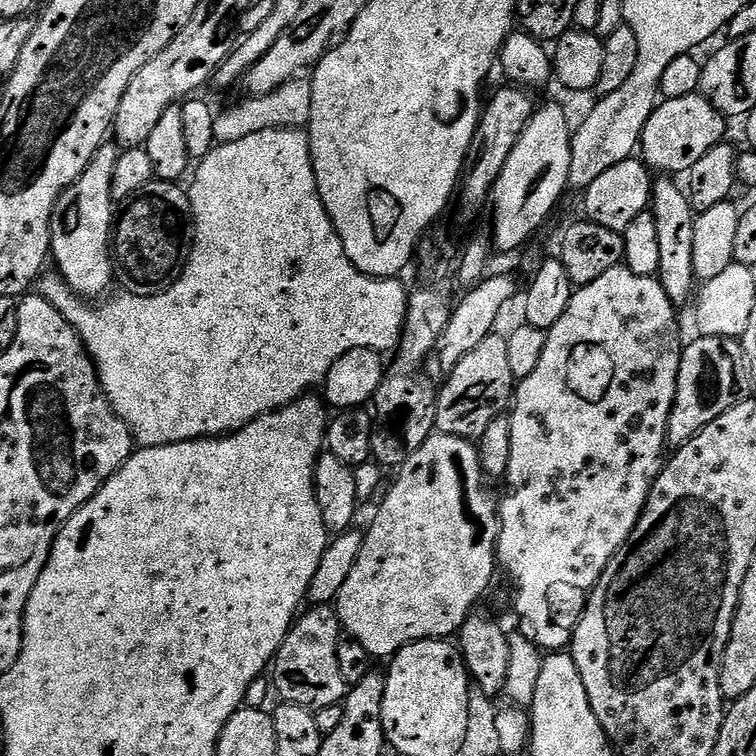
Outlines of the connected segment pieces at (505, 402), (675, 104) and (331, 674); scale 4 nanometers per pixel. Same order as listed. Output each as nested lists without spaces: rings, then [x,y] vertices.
[[[493,334],[486,337],[476,349],[470,350],[470,354],[466,354],[466,358],[462,358],[462,362],[458,362],[458,366],[454,366],[452,372],[447,373],[445,380],[448,381],[442,384],[436,398],[437,433],[476,442],[479,441],[482,434],[486,434],[486,426],[490,426],[490,422],[494,422],[494,418],[505,415],[514,396],[514,381],[510,374],[509,352],[506,350],[507,341],[507,335],[504,334]]]
[[[699,91],[689,96],[673,96],[657,103],[640,136],[639,155],[656,174],[686,174],[715,144],[725,139],[726,118]]]
[[[312,606],[309,609],[288,629],[288,637],[276,654],[270,676],[275,691],[276,688],[280,691],[281,701],[319,710],[341,703],[350,685],[342,678],[342,670],[338,667],[338,642],[342,638],[342,625],[335,607]]]

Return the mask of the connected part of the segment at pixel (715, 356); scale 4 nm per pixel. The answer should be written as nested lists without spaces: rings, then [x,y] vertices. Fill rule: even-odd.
[[[701,335],[695,339],[680,353],[676,397],[668,419],[667,447],[672,450],[690,442],[690,438],[710,426],[718,414],[726,414],[726,410],[738,406],[738,402],[749,399],[751,392],[748,391],[754,384],[753,377],[748,374],[748,361],[744,359],[744,345],[739,339]]]

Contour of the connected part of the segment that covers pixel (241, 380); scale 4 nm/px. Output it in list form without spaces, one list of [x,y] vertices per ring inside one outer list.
[[[297,78],[286,82],[278,90],[274,90],[265,96],[254,96],[244,98],[237,108],[232,108],[229,112],[220,112],[214,122],[214,138],[216,139],[216,147],[210,154],[206,154],[204,159],[195,165],[194,171],[191,173],[192,188],[187,189],[188,201],[192,203],[192,226],[194,235],[192,237],[192,253],[186,262],[186,266],[182,270],[182,274],[178,278],[178,282],[174,282],[174,286],[170,286],[165,292],[159,292],[153,296],[129,296],[127,294],[119,294],[113,300],[105,299],[101,308],[95,308],[95,303],[85,302],[81,297],[73,292],[69,284],[63,280],[58,274],[41,275],[38,281],[38,292],[46,298],[46,302],[50,302],[50,306],[54,306],[54,310],[58,310],[58,314],[62,314],[62,318],[66,318],[66,322],[70,322],[70,326],[80,335],[80,340],[84,344],[84,349],[88,351],[92,357],[96,372],[100,375],[100,389],[106,394],[106,398],[110,402],[112,409],[118,414],[118,418],[122,418],[122,422],[126,422],[126,426],[132,432],[133,441],[139,447],[153,448],[154,446],[170,446],[178,442],[186,442],[187,440],[207,440],[209,436],[227,436],[229,432],[236,432],[240,428],[244,428],[252,420],[257,420],[260,416],[265,416],[268,412],[276,412],[279,408],[284,408],[287,404],[292,404],[299,400],[301,396],[309,395],[315,386],[323,385],[325,376],[328,375],[330,366],[334,366],[334,362],[338,362],[338,358],[342,358],[342,354],[350,354],[350,350],[358,350],[359,348],[373,348],[381,354],[391,353],[400,346],[400,336],[404,333],[404,323],[406,322],[406,314],[408,313],[408,297],[409,289],[404,289],[403,279],[400,278],[381,278],[378,276],[368,276],[362,270],[358,270],[358,266],[354,266],[354,262],[350,262],[350,258],[346,258],[346,246],[342,246],[342,238],[338,238],[338,234],[334,230],[334,226],[330,222],[330,214],[326,214],[326,206],[322,206],[322,198],[318,194],[318,182],[314,174],[314,166],[312,165],[312,155],[310,154],[310,142],[308,141],[307,131],[301,130],[307,125],[310,118],[310,102],[312,101],[312,86],[307,79]]]

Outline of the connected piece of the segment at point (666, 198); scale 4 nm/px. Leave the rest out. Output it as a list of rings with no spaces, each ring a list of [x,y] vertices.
[[[660,178],[653,183],[650,211],[654,217],[654,226],[658,226],[659,270],[656,276],[672,304],[682,308],[691,294],[693,297],[696,288],[693,258],[697,213],[692,210],[687,191],[681,185],[679,188],[672,180],[675,179]]]

